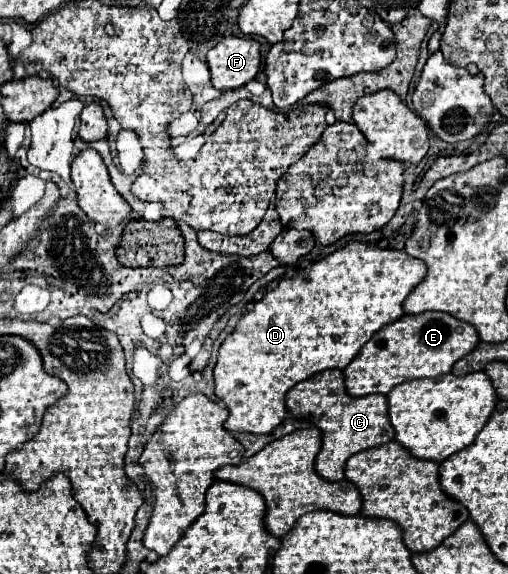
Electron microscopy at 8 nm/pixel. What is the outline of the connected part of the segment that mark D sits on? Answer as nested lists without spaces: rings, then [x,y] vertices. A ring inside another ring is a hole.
[[[357,240],[335,250],[327,258],[315,262],[307,276],[283,278],[269,290],[255,306],[237,322],[237,328],[223,340],[219,348],[219,358],[215,364],[215,394],[229,408],[229,418],[225,428],[229,432],[251,432],[269,434],[285,418],[285,394],[309,376],[339,368],[343,370],[363,348],[363,344],[383,326],[399,320],[403,312],[403,300],[409,292],[425,278],[427,266],[423,260],[409,256],[405,250],[377,248]]]

